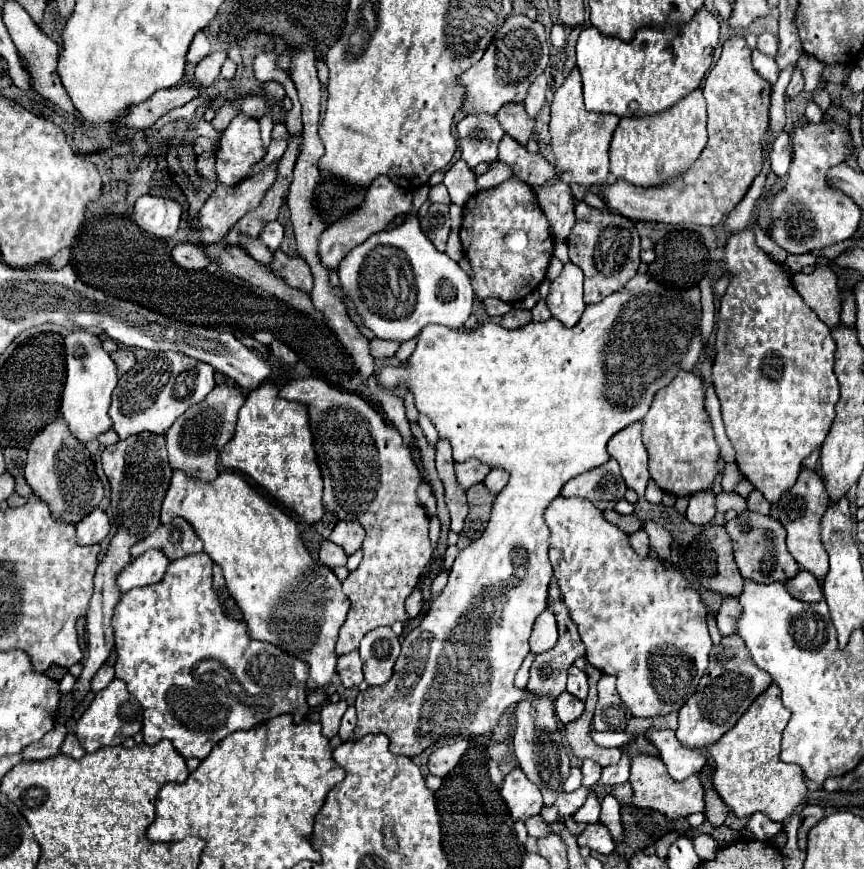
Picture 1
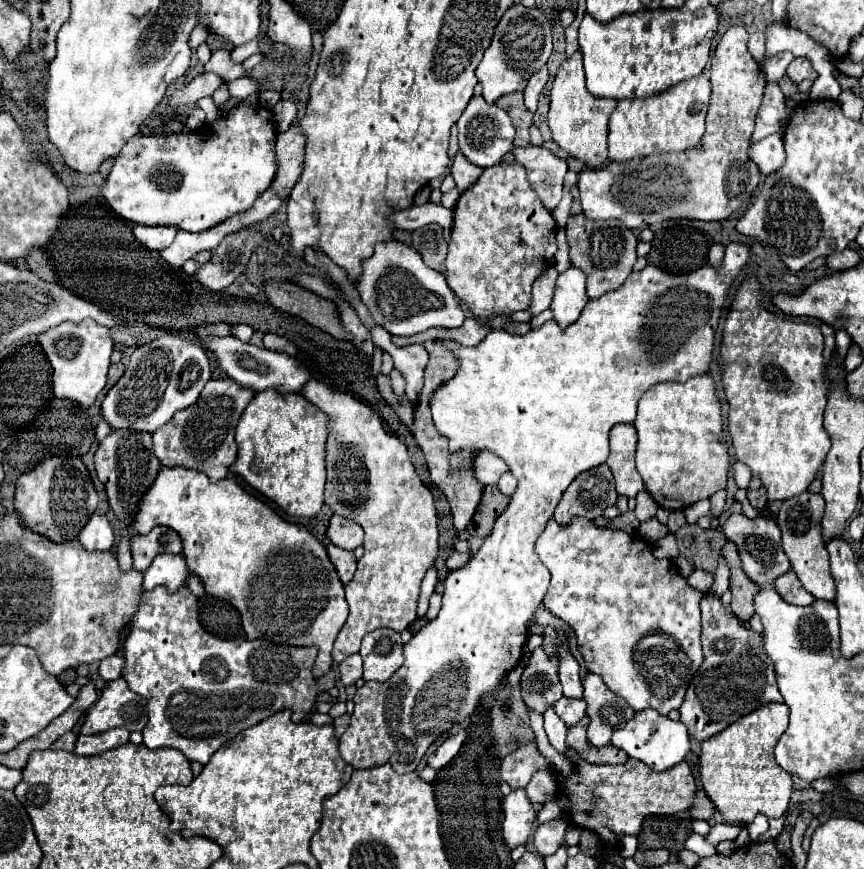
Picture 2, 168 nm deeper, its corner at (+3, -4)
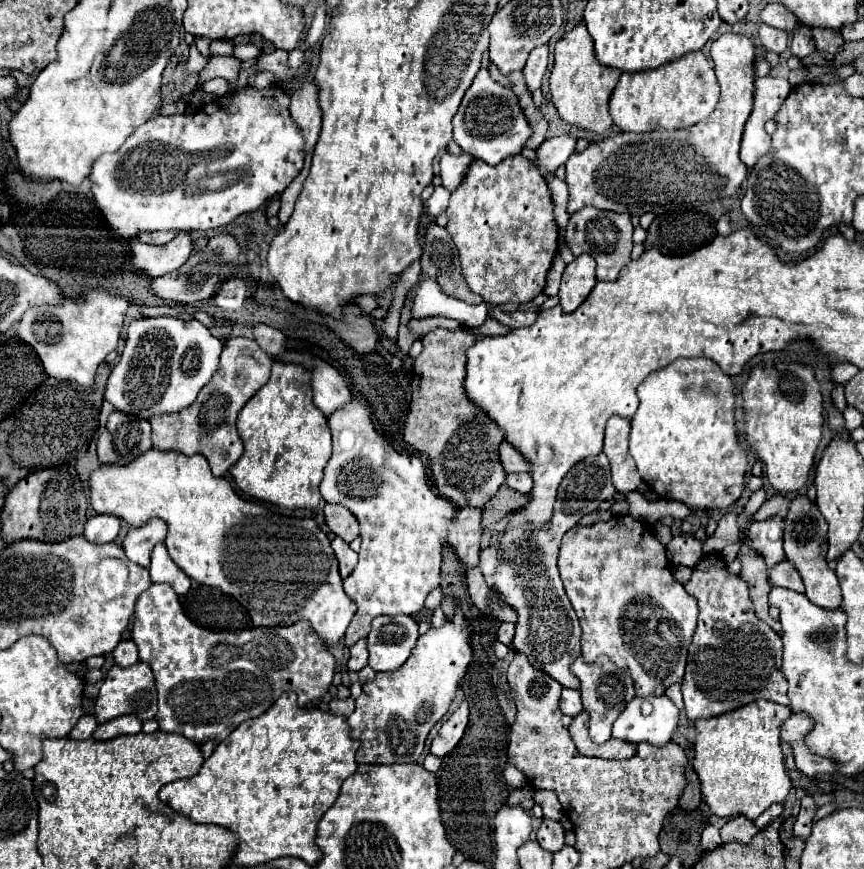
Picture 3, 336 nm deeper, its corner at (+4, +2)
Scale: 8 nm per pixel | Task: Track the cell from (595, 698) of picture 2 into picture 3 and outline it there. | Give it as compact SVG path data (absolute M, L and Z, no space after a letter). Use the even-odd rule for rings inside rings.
M601 655L597 661L593 663L585 663L583 657L577 657L573 663L571 663L571 673L575 677L579 677L581 681L581 701L583 701L583 707L585 711L589 713L589 733L591 733L591 739L595 743L605 743L611 739L611 727L613 727L613 721L615 717L623 711L623 705L627 705L627 701L631 701L631 697L635 695L635 689L633 689L633 681L631 681L631 675L617 667L609 657Z

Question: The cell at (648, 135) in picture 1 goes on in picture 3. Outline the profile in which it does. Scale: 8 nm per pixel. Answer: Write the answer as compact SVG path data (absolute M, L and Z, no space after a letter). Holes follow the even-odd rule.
M701 51L687 53L663 67L637 71L637 73L621 73L615 91L611 93L609 113L613 123L621 131L629 133L647 133L651 129L681 129L699 123L705 119L717 105L719 85L715 79L715 71L709 65L707 57Z

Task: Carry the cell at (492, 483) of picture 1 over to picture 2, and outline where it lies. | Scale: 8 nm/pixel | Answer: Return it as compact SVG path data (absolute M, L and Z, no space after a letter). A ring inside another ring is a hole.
M504 473L498 481L498 489L504 493L504 495L512 495L512 491L516 489L516 479L512 473Z

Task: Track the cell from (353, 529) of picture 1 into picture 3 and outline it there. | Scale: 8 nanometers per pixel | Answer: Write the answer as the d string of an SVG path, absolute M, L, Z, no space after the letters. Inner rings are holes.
M327 503L325 505L325 523L345 543L351 543L355 537L359 537L359 523L357 523L355 515L343 505Z

